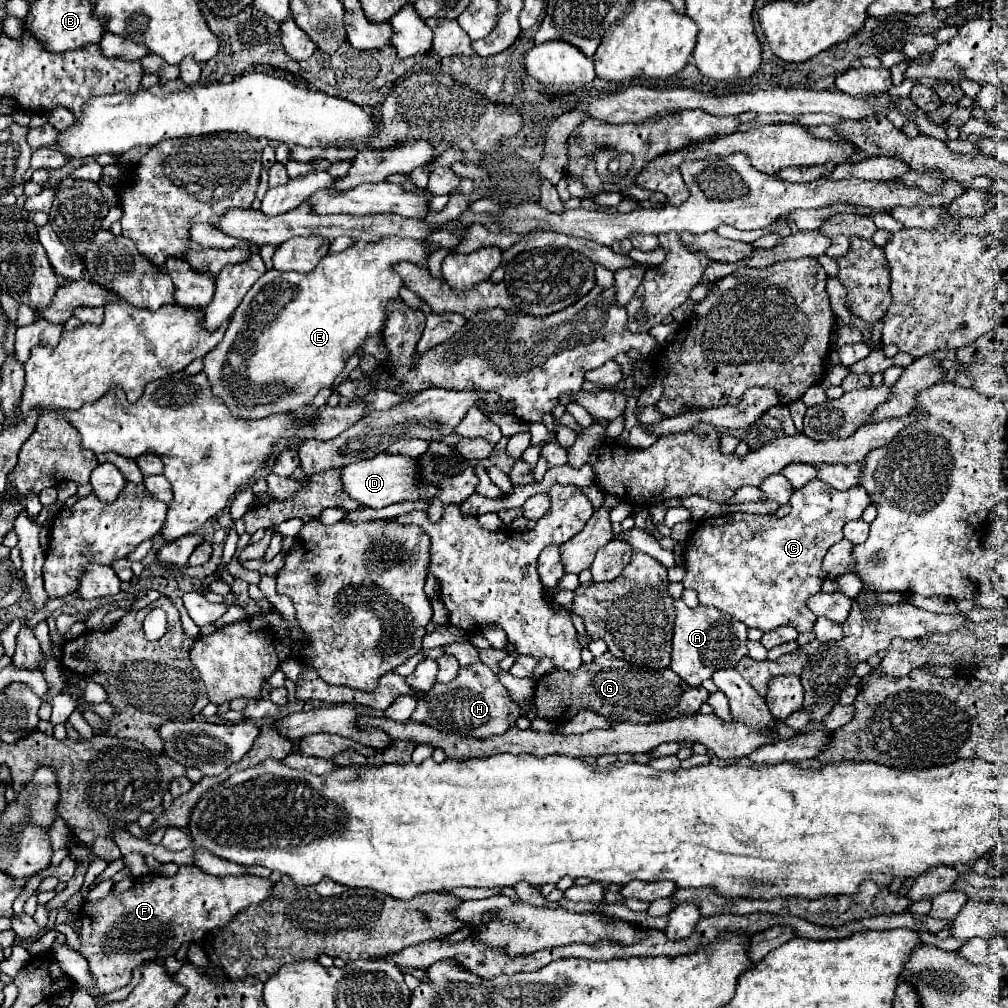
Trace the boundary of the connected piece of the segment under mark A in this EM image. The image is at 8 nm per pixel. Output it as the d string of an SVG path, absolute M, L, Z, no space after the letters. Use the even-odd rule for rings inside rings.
M674 600L676 608L676 622L674 622L674 644L672 644L672 662L670 668L690 686L702 684L706 678L712 678L714 670L722 666L734 668L742 656L748 654L746 650L746 624L738 622L738 618L730 614L722 614L722 610L714 606L688 608L682 600Z

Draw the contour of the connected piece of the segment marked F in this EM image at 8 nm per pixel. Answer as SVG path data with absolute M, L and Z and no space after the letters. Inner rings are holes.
M182 866L176 876L166 878L160 874L148 874L134 880L132 888L126 892L110 892L98 902L84 902L80 912L80 928L76 930L80 940L80 954L90 962L90 974L96 990L86 990L88 994L108 994L112 990L124 988L130 982L132 970L142 962L162 960L174 956L184 942L194 942L196 932L210 932L228 924L228 920L250 904L264 902L270 896L272 882L258 876L212 876L196 866Z

